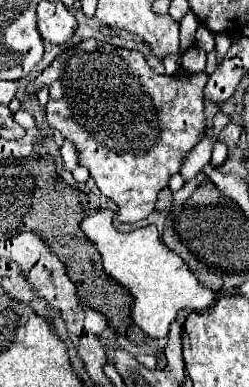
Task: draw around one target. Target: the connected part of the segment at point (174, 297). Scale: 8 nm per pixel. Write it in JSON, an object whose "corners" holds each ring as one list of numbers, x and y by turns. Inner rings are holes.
{"corners":[[97,210,81,222,81,230,103,256,105,272,113,276,119,284,129,288,129,292,133,294,135,302,131,306,131,318,151,338,165,338,169,334,171,322,181,310,205,310,215,306,215,302,221,298,219,292,205,288,195,278,195,274,189,270,179,254,165,246,157,232,157,226,143,226,135,232,119,232,113,226,111,210]]}

